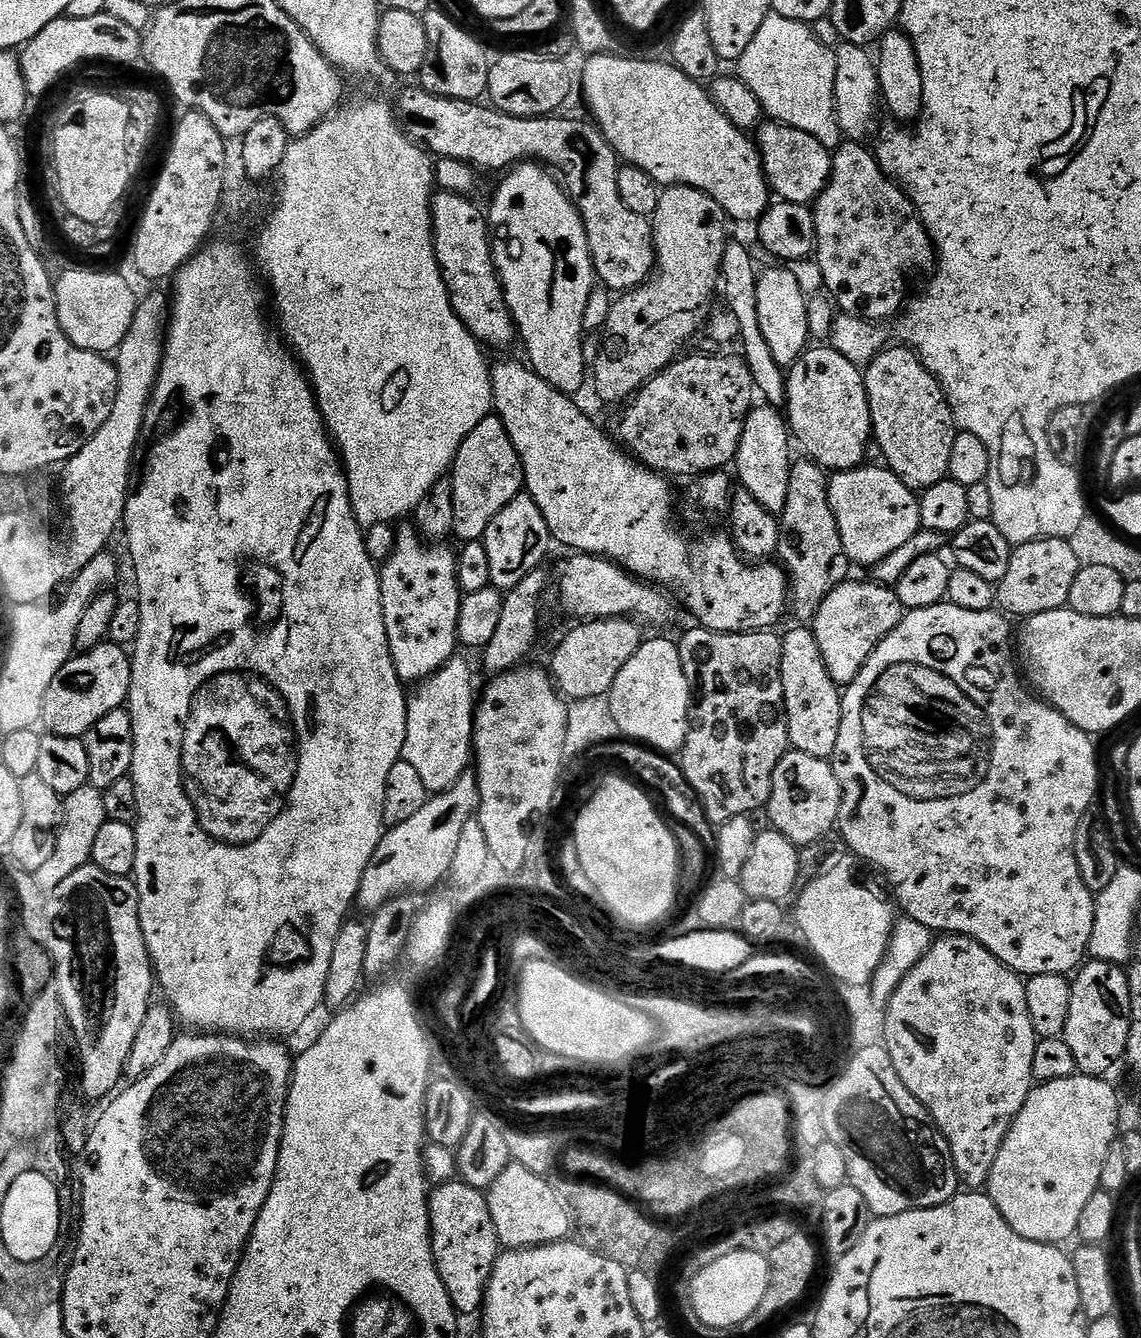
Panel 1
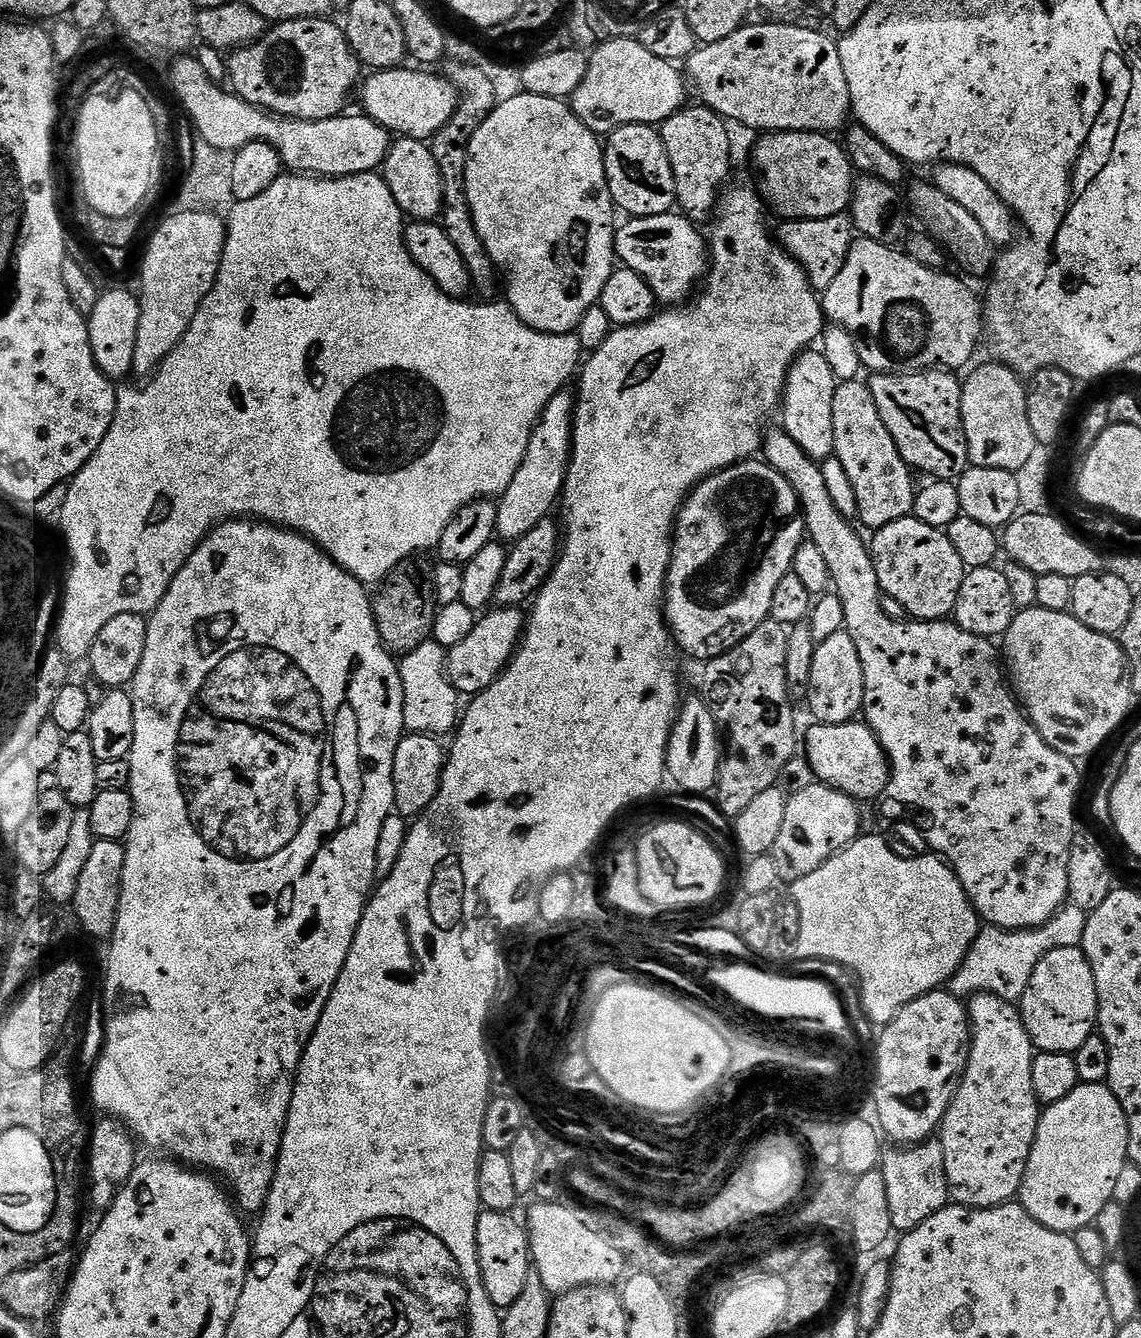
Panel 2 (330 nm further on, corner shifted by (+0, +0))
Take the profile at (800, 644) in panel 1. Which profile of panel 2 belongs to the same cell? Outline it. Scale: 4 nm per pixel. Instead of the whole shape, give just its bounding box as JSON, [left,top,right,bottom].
[806,630,864,724]

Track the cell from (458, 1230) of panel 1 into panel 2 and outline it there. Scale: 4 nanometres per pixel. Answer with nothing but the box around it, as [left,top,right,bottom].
[476,1211,532,1310]

